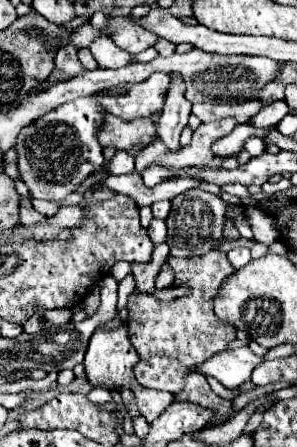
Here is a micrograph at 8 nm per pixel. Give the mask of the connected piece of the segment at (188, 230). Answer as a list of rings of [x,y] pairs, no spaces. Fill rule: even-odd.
[[[189,189],[181,195],[177,195],[171,201],[171,213],[167,217],[167,245],[171,249],[173,257],[187,257],[191,253],[207,253],[215,249],[215,241],[223,237],[223,225],[225,225],[225,209],[227,203],[203,189]]]

